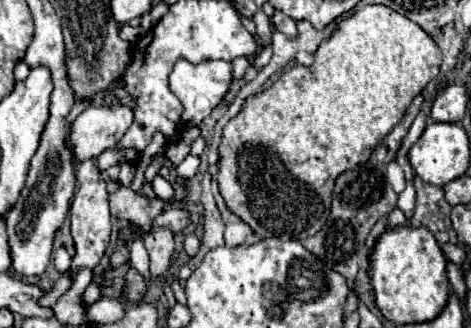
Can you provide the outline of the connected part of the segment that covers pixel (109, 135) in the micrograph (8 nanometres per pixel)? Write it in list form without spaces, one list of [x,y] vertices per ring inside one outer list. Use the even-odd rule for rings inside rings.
[[[94,102],[72,124],[70,144],[74,148],[76,162],[86,156],[98,156],[108,148],[114,148],[134,122],[134,112],[124,104],[104,106]]]

